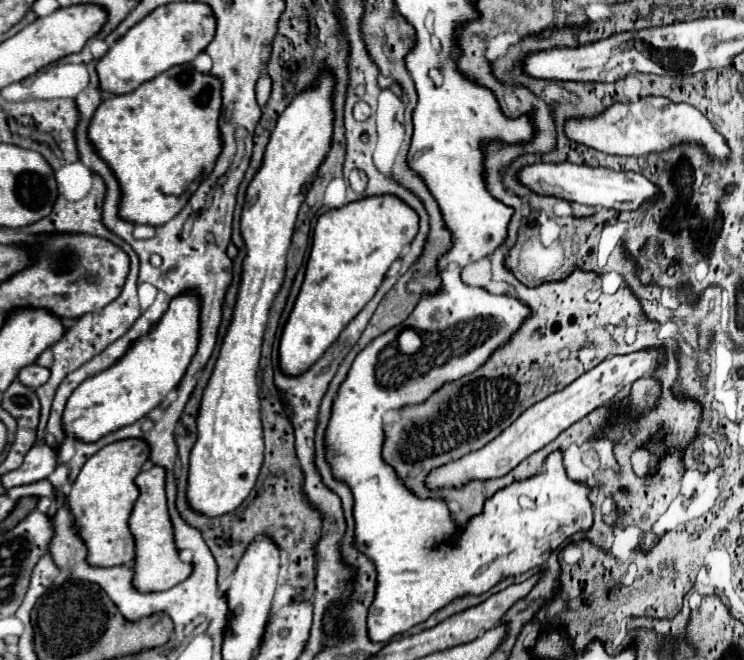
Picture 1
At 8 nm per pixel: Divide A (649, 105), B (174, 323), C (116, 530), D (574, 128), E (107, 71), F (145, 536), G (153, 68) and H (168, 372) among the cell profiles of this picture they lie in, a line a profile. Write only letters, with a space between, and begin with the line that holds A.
A D
B H
C
E G
F

